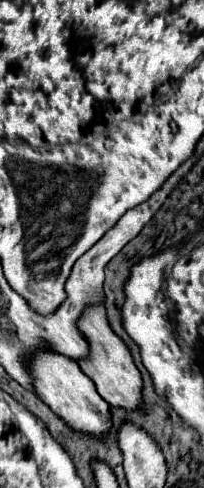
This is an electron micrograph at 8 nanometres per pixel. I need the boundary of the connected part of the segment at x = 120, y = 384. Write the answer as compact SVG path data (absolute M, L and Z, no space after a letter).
M95 305L93 309L85 309L83 317L81 317L81 331L89 337L89 345L93 349L91 359L85 361L85 365L79 365L81 371L95 383L97 393L111 405L111 407L123 407L127 411L137 411L143 405L143 379L139 369L133 363L133 357L127 349L127 345L113 333L109 321L107 321L107 313L105 313L105 305Z

